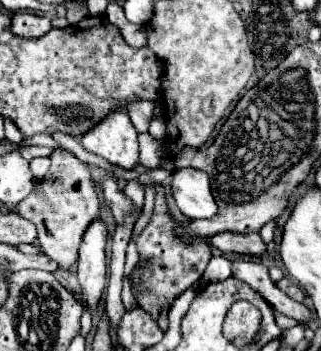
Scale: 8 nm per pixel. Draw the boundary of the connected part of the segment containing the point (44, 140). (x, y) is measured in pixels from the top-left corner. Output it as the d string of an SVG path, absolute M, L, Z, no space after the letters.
M35 134L31 138L25 138L21 146L31 146L31 144L39 144L39 146L49 146L51 150L67 150L61 144L57 144L49 134Z

